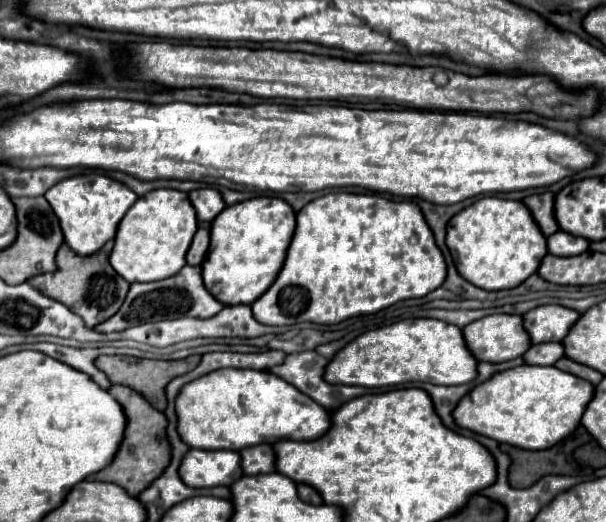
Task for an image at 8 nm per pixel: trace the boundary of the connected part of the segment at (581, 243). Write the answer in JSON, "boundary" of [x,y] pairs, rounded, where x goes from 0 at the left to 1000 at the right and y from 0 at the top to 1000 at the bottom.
{"boundary":[[[922,441],[919,448],[903,456],[903,475],[916,490],[952,490],[972,479],[972,460]]]}

